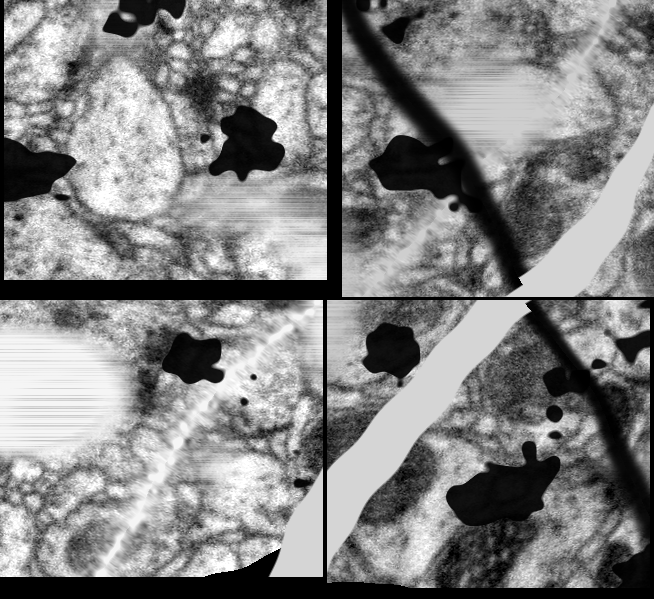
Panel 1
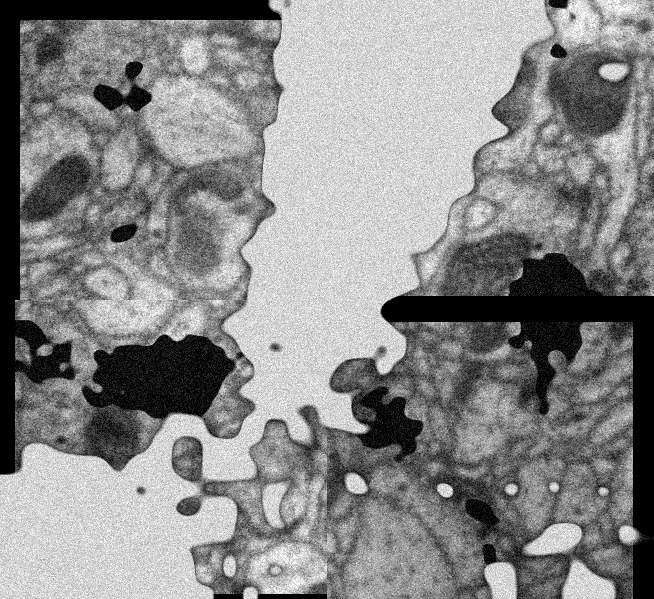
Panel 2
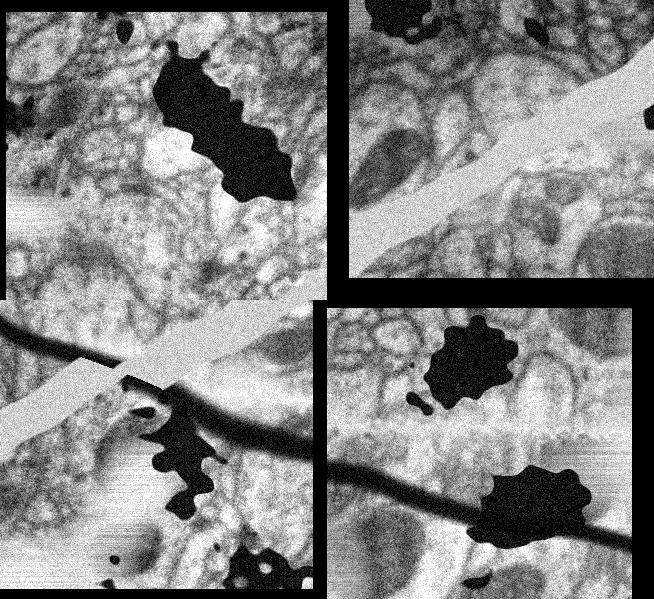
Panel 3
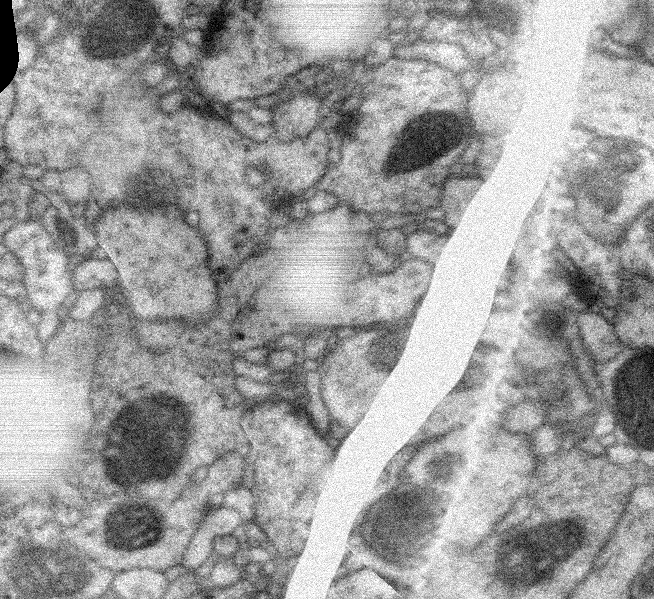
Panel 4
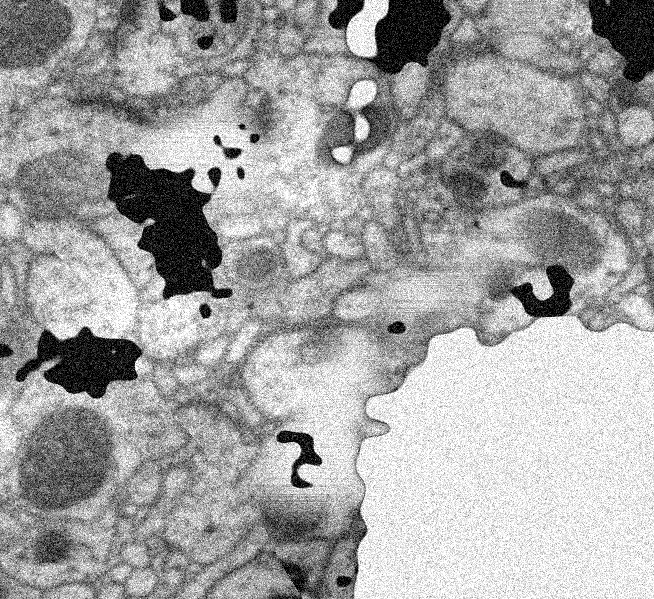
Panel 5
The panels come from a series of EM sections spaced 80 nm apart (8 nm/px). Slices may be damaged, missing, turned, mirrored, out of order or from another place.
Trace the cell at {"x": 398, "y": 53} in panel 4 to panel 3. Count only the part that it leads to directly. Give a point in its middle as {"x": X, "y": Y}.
{"x": 404, "y": 70}

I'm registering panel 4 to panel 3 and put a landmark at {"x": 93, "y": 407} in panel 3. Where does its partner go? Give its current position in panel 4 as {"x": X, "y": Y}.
{"x": 115, "y": 383}

